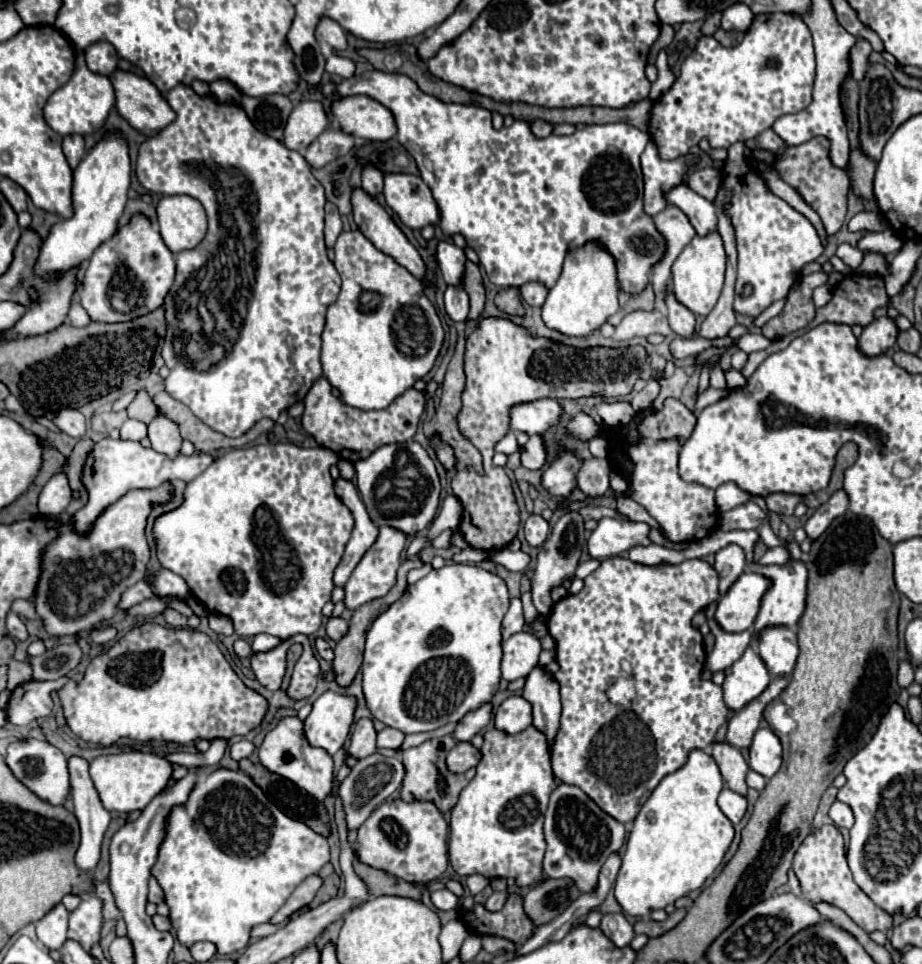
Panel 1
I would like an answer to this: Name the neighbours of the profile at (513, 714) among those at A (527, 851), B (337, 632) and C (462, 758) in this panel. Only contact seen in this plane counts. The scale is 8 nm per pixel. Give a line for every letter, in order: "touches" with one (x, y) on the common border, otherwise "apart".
A: touches (512, 733)
B: apart
C: apart

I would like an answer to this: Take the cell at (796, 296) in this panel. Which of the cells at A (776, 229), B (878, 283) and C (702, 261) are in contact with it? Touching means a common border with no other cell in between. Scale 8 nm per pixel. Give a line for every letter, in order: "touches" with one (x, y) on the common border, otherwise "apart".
A: touches (792, 284)
B: touches (813, 317)
C: apart

